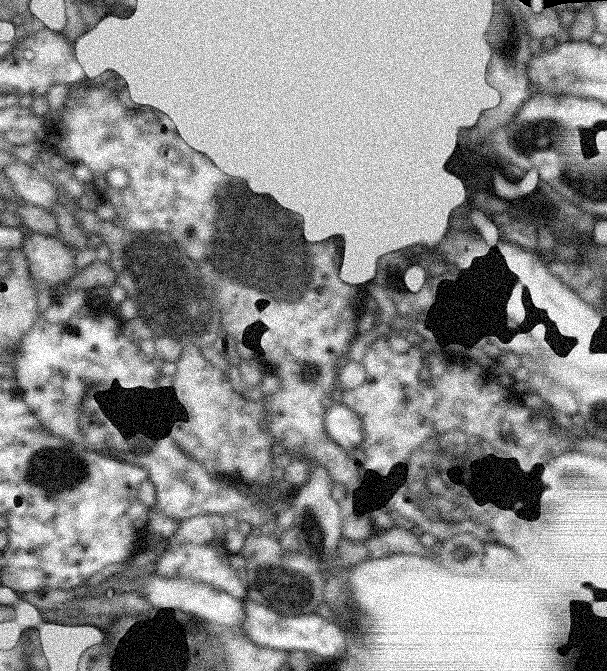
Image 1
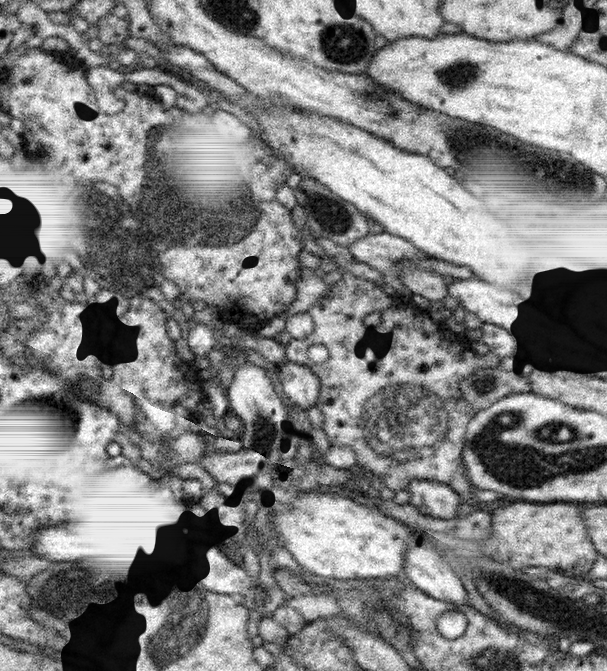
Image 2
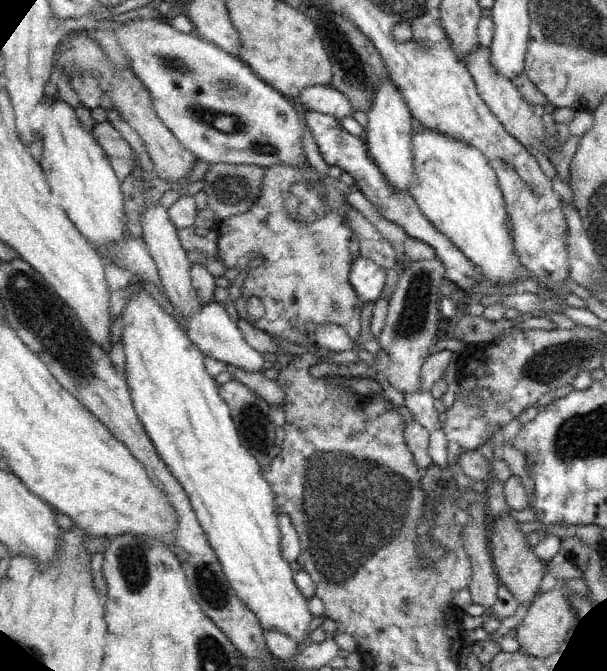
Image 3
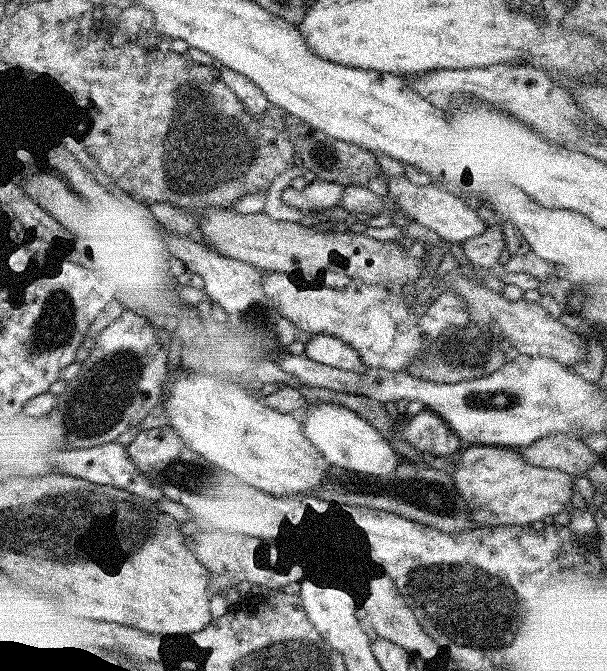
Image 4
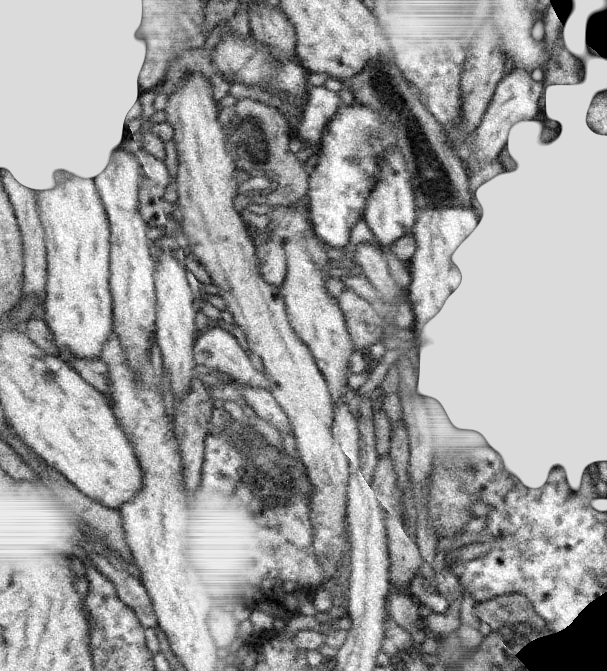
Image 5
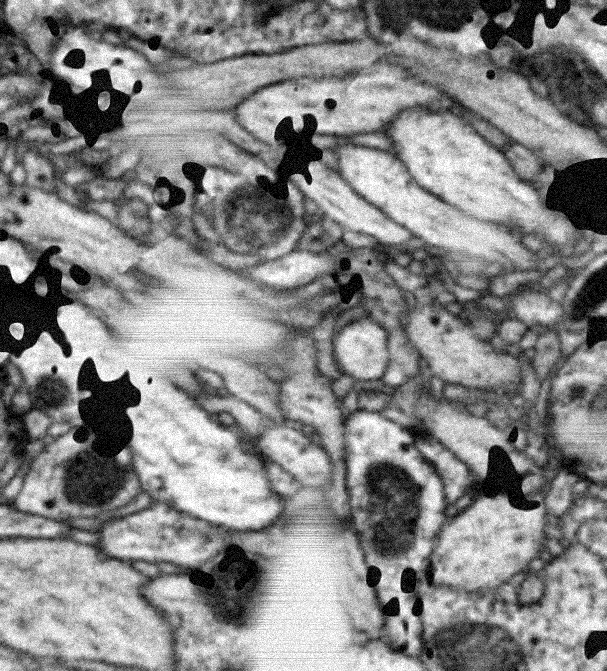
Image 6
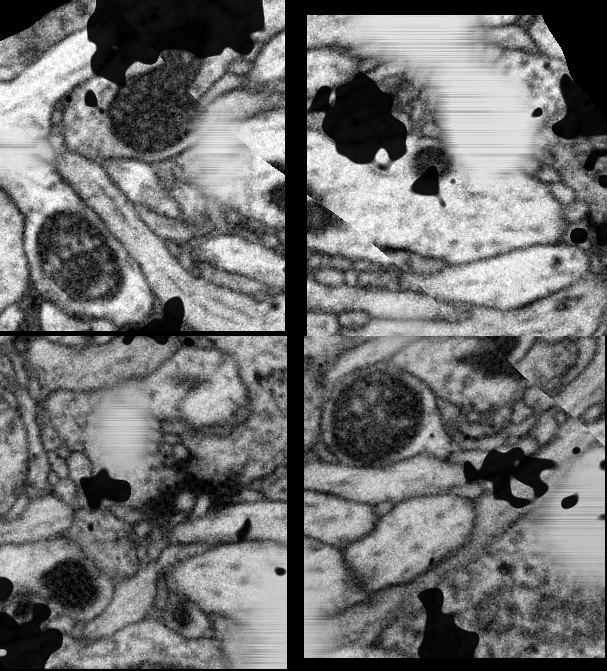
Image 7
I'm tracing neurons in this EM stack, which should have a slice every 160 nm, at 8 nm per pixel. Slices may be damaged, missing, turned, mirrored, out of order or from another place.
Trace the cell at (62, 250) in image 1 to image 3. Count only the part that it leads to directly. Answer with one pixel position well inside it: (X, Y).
(520, 570)

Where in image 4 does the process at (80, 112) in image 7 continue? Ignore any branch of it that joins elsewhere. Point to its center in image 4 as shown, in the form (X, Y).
(230, 558)

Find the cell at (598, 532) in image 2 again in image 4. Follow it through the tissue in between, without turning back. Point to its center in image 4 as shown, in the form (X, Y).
(557, 451)

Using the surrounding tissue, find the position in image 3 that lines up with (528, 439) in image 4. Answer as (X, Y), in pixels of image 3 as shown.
(250, 81)

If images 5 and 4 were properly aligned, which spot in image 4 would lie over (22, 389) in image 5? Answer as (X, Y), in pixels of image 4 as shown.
(437, 22)

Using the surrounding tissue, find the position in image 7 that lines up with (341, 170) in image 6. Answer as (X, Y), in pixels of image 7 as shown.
(333, 505)

